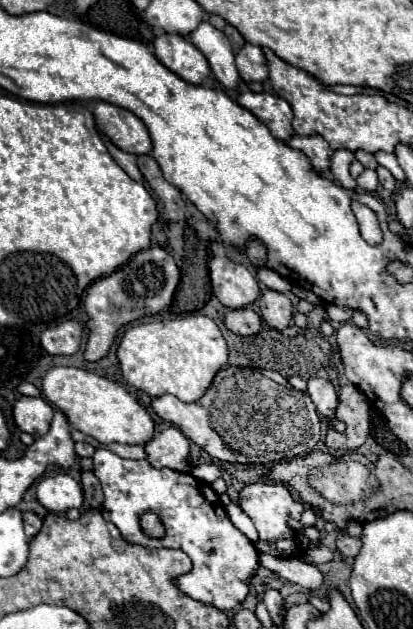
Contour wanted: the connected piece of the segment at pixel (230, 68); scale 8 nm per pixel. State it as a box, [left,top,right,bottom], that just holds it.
[189,22,239,88]

